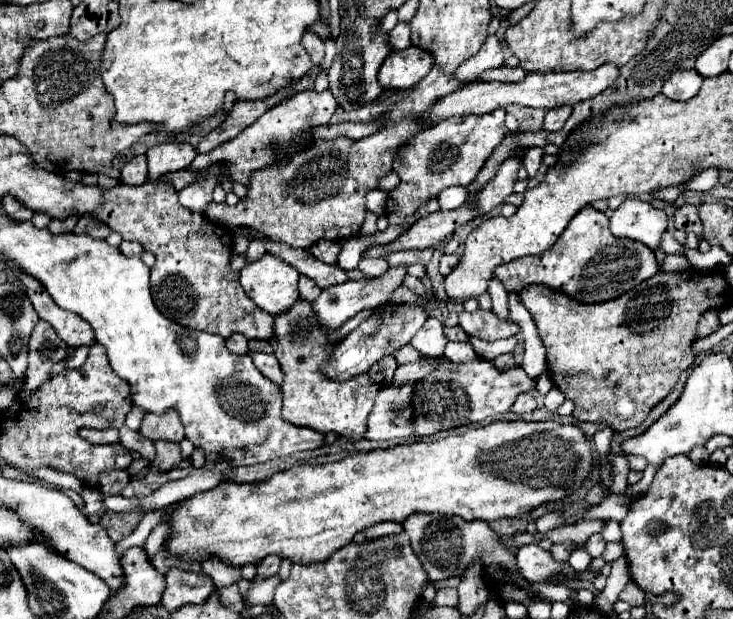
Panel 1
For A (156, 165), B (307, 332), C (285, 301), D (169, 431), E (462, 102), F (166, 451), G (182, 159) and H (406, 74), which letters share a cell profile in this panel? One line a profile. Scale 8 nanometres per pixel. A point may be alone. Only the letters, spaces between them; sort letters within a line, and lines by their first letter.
A G
B
C
D
E
F
H

